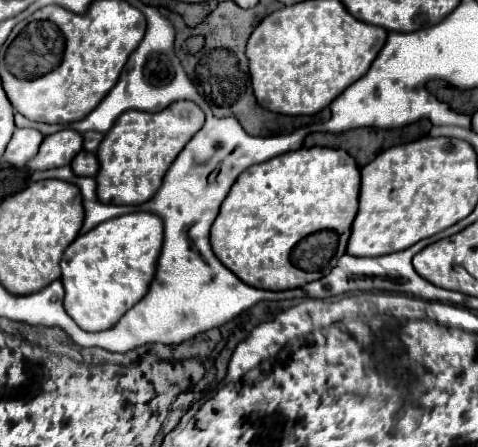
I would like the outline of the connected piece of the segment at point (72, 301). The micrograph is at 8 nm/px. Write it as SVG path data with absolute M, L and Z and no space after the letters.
M129 213L121 215L117 219L109 219L95 229L91 229L85 235L79 235L63 253L61 259L61 283L65 287L63 307L67 315L85 331L97 333L111 329L125 311L129 311L149 289L149 283L153 281L159 251L163 243L163 223L153 213Z

